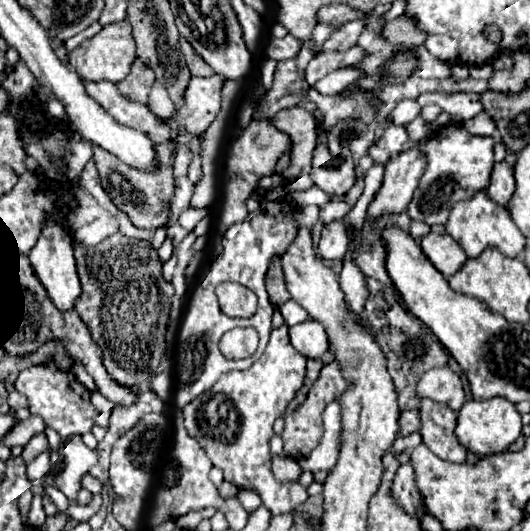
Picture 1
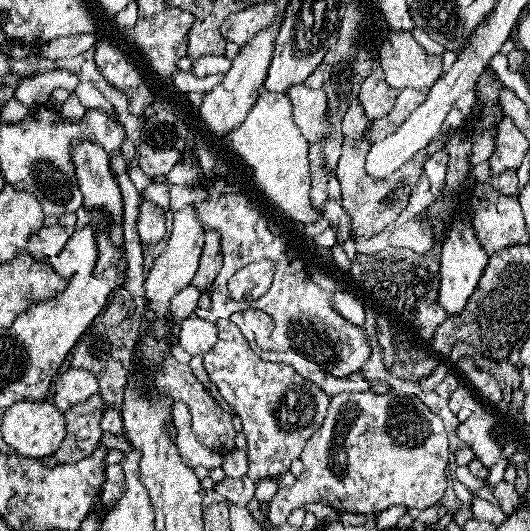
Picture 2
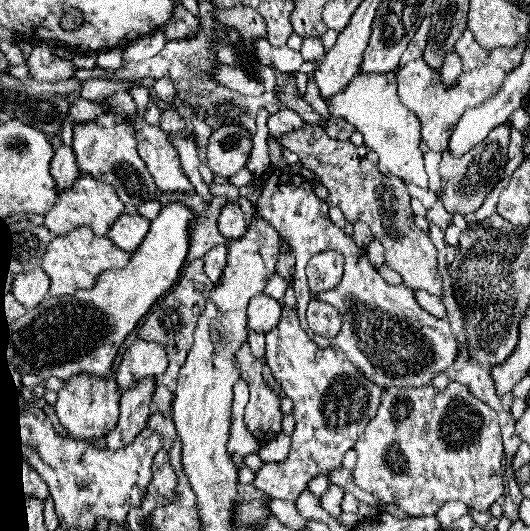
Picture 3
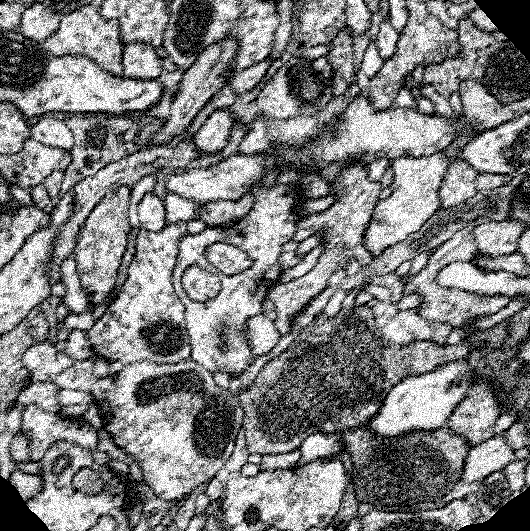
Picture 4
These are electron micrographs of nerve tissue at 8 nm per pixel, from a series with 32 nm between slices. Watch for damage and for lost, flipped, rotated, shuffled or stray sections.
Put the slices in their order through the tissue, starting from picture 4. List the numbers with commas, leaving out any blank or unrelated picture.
4, 2, 1, 3

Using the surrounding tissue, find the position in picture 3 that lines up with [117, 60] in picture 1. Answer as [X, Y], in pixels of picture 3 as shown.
[486, 28]

